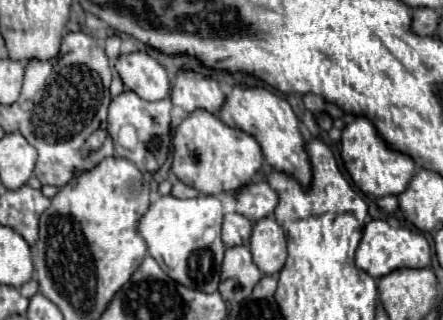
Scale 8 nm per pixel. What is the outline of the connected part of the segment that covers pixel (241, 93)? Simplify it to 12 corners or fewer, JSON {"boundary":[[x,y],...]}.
{"boundary":[[235,84],[219,110],[255,136],[269,168],[309,186],[297,116],[263,86]]}

